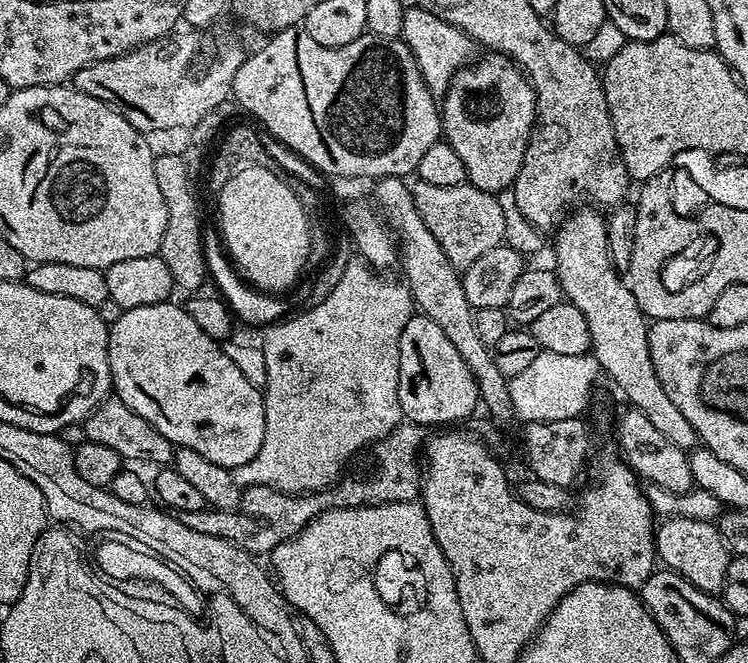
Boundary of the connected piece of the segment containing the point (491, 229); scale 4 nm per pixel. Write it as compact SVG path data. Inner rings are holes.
M417 179L415 183L411 189L418 214L422 222L426 222L430 234L438 238L442 250L446 250L446 258L450 258L457 270L468 268L470 262L505 243L508 220L493 193L483 192L467 182L458 186L434 186L434 182Z

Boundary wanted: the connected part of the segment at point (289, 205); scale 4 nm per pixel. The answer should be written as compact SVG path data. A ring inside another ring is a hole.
M244 166L233 171L226 186L218 192L218 229L223 247L235 267L257 289L280 294L299 278L300 271L309 263L309 213L295 196L293 185L275 176L270 169L268 166Z

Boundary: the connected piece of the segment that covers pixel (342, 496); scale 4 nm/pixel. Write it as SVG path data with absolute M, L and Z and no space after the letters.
M401 422L391 434L369 444L359 453L360 469L341 475L331 486L319 492L289 494L265 484L249 484L240 493L240 508L214 508L179 513L182 526L222 538L243 552L271 554L279 544L293 540L311 520L334 508L377 508L379 504L406 504L415 501L422 492L422 464L416 461L425 443L425 429L419 424Z

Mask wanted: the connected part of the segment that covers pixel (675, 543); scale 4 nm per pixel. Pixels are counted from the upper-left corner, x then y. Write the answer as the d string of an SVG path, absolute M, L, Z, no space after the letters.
M675 514L667 517L656 529L656 555L667 571L678 573L698 586L698 590L723 593L730 553L713 521L682 518Z

